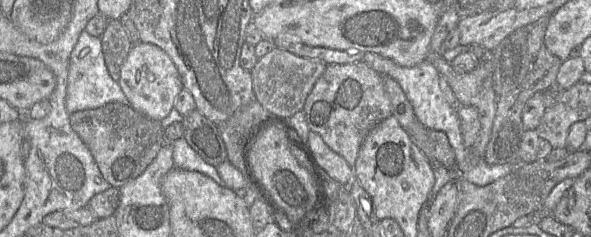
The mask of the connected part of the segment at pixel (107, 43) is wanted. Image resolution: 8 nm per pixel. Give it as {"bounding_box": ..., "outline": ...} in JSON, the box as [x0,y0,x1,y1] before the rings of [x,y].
{"bounding_box":[100,19,134,82],"outline":[[[119,19],[108,20],[100,39],[108,72],[118,82],[121,66],[134,44]]]}

